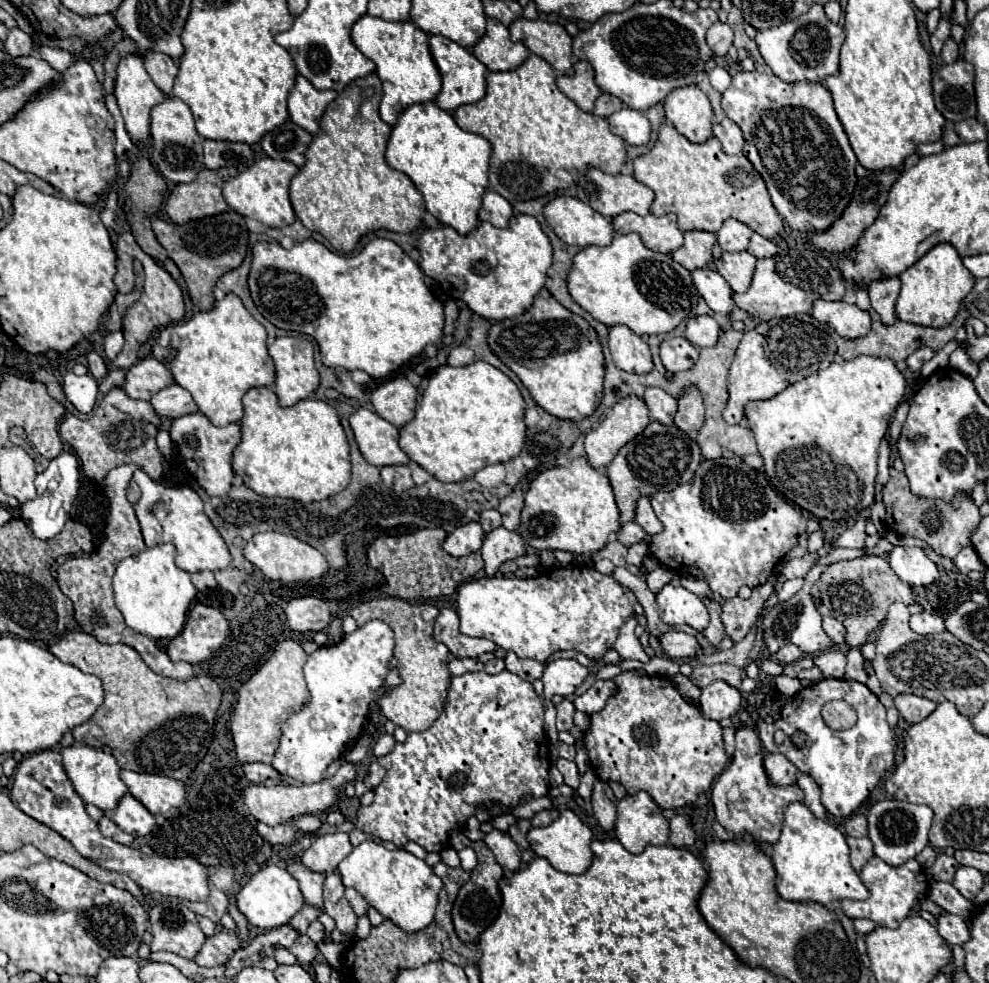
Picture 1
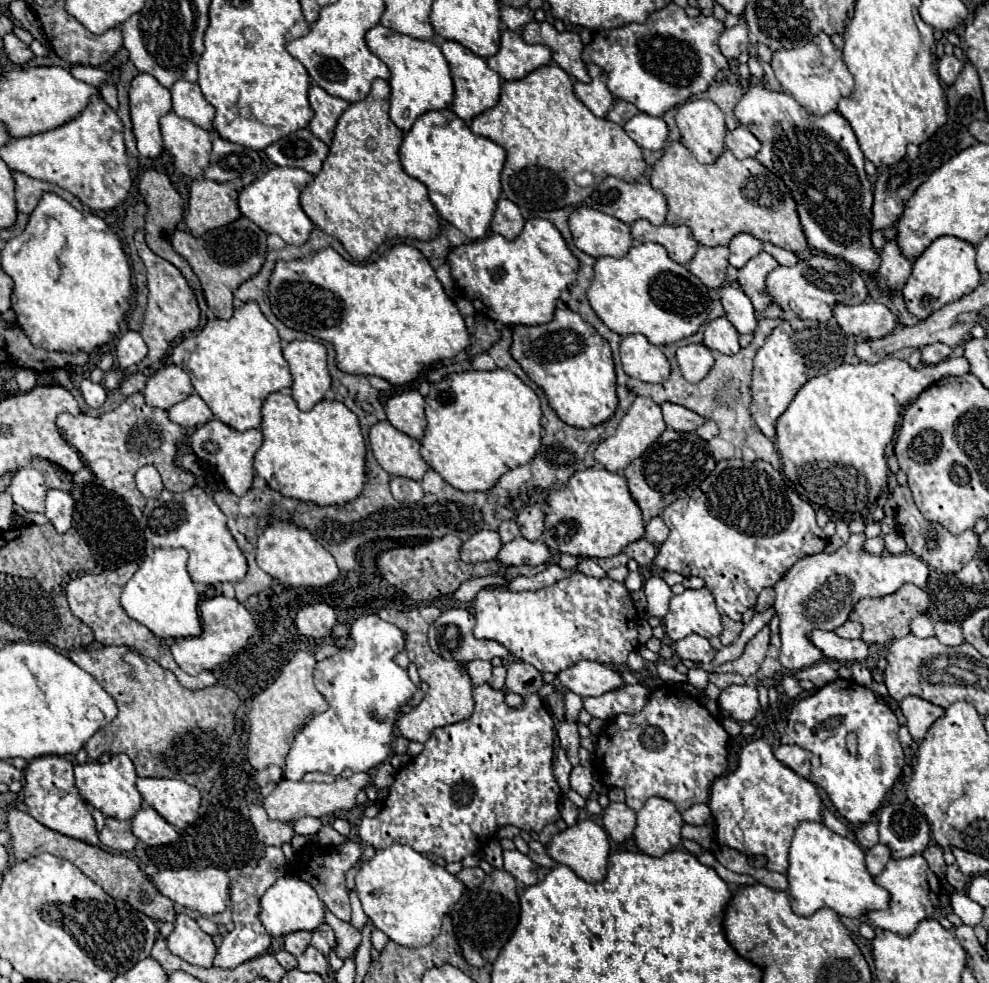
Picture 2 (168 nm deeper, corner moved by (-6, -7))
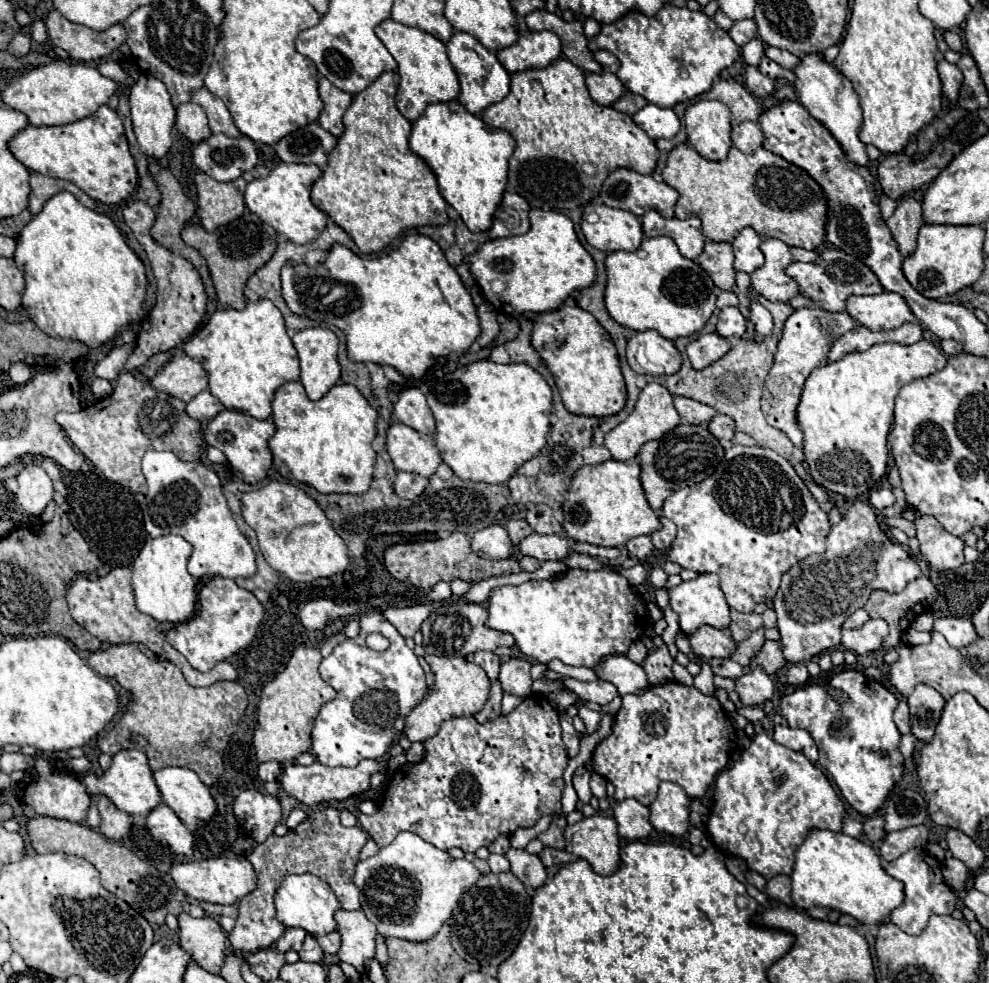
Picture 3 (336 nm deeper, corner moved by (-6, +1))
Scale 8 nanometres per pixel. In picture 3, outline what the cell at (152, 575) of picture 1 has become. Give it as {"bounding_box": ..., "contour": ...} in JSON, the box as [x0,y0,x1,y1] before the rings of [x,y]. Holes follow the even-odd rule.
{"bounding_box":[132,536,196,622],"contour":[[[162,536],[144,544],[132,566],[132,588],[136,606],[140,612],[152,616],[158,622],[184,622],[196,612],[196,584],[186,570],[186,562],[192,554],[192,546],[182,536]]]}

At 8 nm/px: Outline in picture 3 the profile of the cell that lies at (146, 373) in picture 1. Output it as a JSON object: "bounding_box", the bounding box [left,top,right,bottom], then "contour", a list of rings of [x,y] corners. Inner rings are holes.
{"bounding_box":[150,354,208,402],"contour":[[[178,354],[150,380],[150,384],[158,392],[190,402],[198,392],[208,388],[208,374],[192,358]]]}

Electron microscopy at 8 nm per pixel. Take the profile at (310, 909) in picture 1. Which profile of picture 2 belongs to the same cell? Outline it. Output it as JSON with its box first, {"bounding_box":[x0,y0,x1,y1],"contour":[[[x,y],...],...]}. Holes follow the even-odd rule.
{"bounding_box":[284,932,312,956],"contour":[[[292,932],[284,938],[284,948],[292,954],[292,956],[300,956],[308,944],[310,944],[310,938],[312,934],[310,932]]]}

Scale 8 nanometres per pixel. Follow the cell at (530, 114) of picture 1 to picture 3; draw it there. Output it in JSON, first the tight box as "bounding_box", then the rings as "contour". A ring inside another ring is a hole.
{"bounding_box":[482,58,658,210],"contour":[[[558,58],[546,68],[530,68],[510,76],[510,94],[482,112],[482,120],[492,126],[506,130],[516,140],[516,150],[510,158],[508,186],[524,196],[532,208],[540,210],[562,210],[578,208],[588,204],[600,190],[604,178],[616,168],[628,168],[638,174],[652,174],[658,162],[658,148],[648,134],[638,128],[630,116],[616,112],[610,106],[596,104],[584,84],[584,72],[566,58]],[[590,162],[598,168],[596,178],[582,174],[580,166]]]}

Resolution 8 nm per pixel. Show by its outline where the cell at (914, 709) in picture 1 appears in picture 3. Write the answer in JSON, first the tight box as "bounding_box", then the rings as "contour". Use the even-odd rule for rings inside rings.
{"bounding_box":[908,684,946,742],"contour":[[[918,684],[914,692],[908,696],[910,726],[912,726],[912,734],[918,740],[922,742],[932,740],[940,712],[944,708],[944,702],[946,700],[940,696],[940,692],[936,692],[934,688],[926,684]]]}

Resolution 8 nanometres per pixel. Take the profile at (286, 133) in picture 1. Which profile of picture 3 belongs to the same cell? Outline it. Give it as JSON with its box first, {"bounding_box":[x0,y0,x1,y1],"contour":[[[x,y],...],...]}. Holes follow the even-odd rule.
{"bounding_box":[274,122,336,170],"contour":[[[312,122],[274,144],[274,150],[282,162],[302,162],[302,164],[316,164],[324,170],[328,160],[328,152],[336,146],[336,138],[320,128],[318,122]]]}

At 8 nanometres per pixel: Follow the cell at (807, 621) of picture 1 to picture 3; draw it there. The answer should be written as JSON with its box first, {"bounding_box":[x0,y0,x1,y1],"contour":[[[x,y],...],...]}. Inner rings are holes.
{"bounding_box":[842,620,888,654],"contour":[[[868,620],[862,628],[842,630],[842,648],[856,654],[868,654],[880,648],[884,636],[888,634],[888,624],[884,620]]]}

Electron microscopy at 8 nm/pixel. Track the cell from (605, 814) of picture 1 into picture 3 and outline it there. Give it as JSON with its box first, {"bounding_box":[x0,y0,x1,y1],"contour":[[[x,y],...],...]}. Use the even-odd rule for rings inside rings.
{"bounding_box":[614,798,652,840],"contour":[[[626,798],[614,804],[614,820],[618,824],[618,834],[626,840],[640,840],[652,832],[648,822],[648,808],[634,798]]]}

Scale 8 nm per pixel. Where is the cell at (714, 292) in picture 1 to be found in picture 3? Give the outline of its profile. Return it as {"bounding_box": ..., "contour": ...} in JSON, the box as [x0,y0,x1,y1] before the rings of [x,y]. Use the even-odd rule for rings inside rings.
{"bounding_box":[748,300,772,336],"contour":[[[758,300],[750,302],[750,318],[748,320],[754,324],[754,330],[760,336],[770,336],[770,332],[772,332],[772,316]]]}

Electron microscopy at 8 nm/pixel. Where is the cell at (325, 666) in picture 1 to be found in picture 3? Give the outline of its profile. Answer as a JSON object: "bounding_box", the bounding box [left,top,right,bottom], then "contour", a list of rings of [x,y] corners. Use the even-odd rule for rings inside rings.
{"bounding_box":[308,610,428,766],"contour":[[[370,610],[360,618],[360,634],[356,638],[346,638],[342,644],[338,644],[332,650],[330,656],[322,660],[320,676],[336,690],[336,698],[320,708],[312,728],[312,746],[308,754],[316,756],[316,762],[324,766],[356,766],[364,758],[382,758],[402,734],[404,718],[412,712],[416,704],[422,702],[424,694],[428,692],[424,670],[420,668],[416,654],[406,646],[404,638],[384,618],[384,614],[376,610]],[[370,632],[380,632],[382,636],[386,636],[390,640],[390,648],[384,652],[370,650],[366,646],[366,636]]]}

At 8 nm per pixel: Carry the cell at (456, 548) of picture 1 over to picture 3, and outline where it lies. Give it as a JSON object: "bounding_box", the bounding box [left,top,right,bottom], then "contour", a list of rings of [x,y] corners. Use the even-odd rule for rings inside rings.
{"bounding_box":[470,524,514,560],"contour":[[[500,524],[478,530],[472,536],[470,546],[472,546],[472,552],[476,552],[478,556],[484,556],[484,558],[490,558],[490,560],[508,558],[514,554],[514,544],[510,542],[508,532]]]}

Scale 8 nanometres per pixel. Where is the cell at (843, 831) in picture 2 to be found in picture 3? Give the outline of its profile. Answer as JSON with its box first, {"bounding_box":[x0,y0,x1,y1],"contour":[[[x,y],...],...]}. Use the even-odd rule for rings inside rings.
{"bounding_box":[842,818,862,838],"contour":[[[844,818],[842,832],[852,836],[852,838],[862,838],[862,824],[858,820],[854,820],[854,818]]]}

